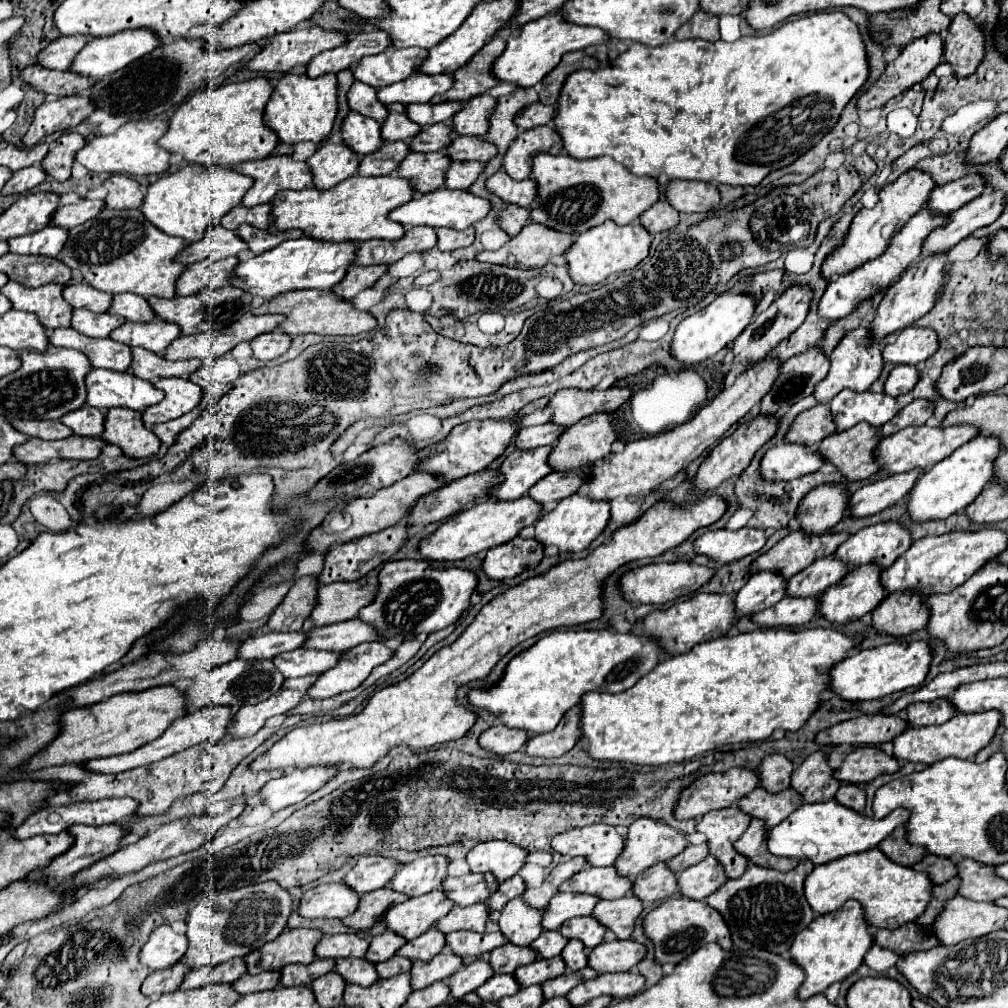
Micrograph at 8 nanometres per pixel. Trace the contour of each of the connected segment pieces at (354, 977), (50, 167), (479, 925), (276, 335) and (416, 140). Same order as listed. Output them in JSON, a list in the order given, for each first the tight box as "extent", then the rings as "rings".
[{"extent":[334,958,378,986],"rings":[[[356,958],[356,960],[336,960],[334,972],[338,972],[346,984],[358,984],[358,986],[370,986],[378,980],[376,966],[368,964],[368,960]]]},{"extent":[42,132,84,182],"rings":[[[76,132],[70,134],[62,134],[54,148],[50,148],[50,152],[44,156],[42,160],[42,168],[48,174],[48,178],[64,182],[70,178],[70,168],[74,164],[74,154],[84,146],[84,138]]]},{"extent":[436,904,488,934],"rings":[[[472,904],[468,908],[454,906],[444,918],[436,922],[436,930],[442,934],[456,932],[456,930],[472,930],[472,932],[484,932],[484,926],[488,922],[488,908],[484,904]]]},{"extent":[250,330,290,362],"rings":[[[274,330],[256,336],[256,340],[252,340],[250,346],[252,346],[252,358],[268,362],[282,356],[290,348],[290,336],[284,336],[284,332]]]},{"extent":[410,124,452,152],"rings":[[[432,124],[428,128],[422,128],[410,142],[412,152],[438,152],[448,146],[448,138],[452,134],[452,128],[448,124]]]}]

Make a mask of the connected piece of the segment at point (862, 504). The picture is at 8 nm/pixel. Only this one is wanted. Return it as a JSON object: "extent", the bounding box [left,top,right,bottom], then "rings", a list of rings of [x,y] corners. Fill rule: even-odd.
{"extent":[850,468,924,518],"rings":[[[914,468],[912,472],[902,472],[902,474],[890,474],[884,476],[876,482],[870,482],[856,490],[850,500],[852,514],[856,518],[872,516],[876,512],[882,512],[888,506],[898,504],[904,500],[904,496],[914,488],[916,480],[924,474],[922,468]]]}

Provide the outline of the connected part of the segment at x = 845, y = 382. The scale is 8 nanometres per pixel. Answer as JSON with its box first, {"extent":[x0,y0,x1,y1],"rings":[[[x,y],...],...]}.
{"extent":[814,328,884,402],"rings":[[[854,328],[852,332],[846,332],[846,336],[840,340],[840,344],[834,348],[834,352],[830,354],[832,366],[828,376],[816,386],[814,390],[814,398],[818,402],[830,402],[838,392],[842,392],[844,388],[852,388],[854,392],[864,392],[872,386],[874,380],[878,380],[882,366],[884,366],[884,358],[882,358],[882,346],[878,346],[868,328]]]}

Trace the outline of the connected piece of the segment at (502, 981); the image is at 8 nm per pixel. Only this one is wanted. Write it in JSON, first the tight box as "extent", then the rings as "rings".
{"extent":[476,974,520,1002],"rings":[[[494,974],[480,988],[476,988],[476,994],[486,1002],[500,1002],[504,996],[512,996],[518,990],[520,986],[512,974]]]}

